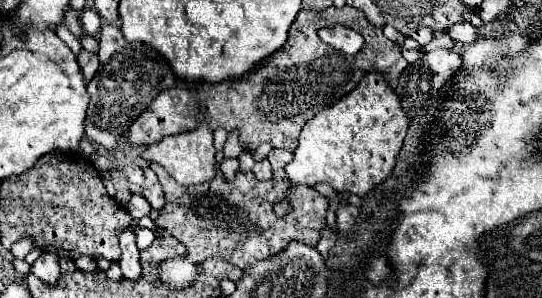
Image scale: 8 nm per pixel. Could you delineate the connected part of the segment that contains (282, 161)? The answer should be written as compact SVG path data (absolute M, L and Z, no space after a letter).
M272 149L270 155L268 155L268 161L270 161L272 169L280 169L280 167L286 167L292 161L292 153L284 151L284 149Z

